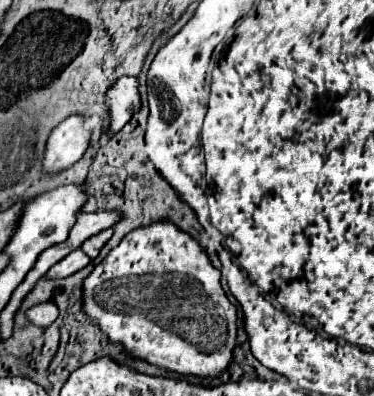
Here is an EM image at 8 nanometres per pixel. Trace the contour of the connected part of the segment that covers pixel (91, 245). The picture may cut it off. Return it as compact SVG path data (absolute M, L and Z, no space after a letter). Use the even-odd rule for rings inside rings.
M101 230L99 234L95 234L95 238L87 238L87 242L83 242L81 250L89 256L89 258L95 258L99 254L99 250L103 248L103 244L111 238L113 230Z

